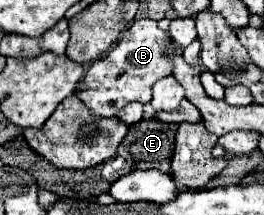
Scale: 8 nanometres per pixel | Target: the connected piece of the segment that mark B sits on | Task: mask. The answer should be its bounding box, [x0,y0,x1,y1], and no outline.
[75,20,173,116]

